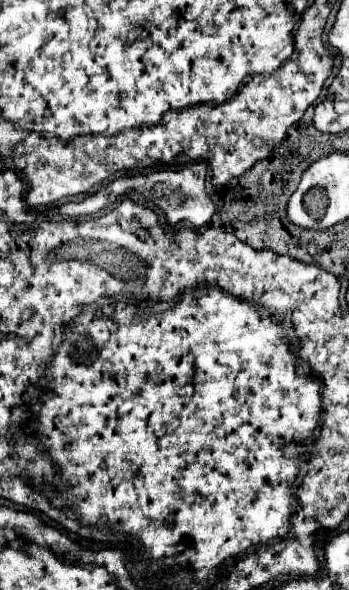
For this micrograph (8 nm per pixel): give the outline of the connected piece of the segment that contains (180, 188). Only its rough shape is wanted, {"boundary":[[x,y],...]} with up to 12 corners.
{"boundary":[[205,163],[159,171],[159,207],[175,227],[217,213]]}

